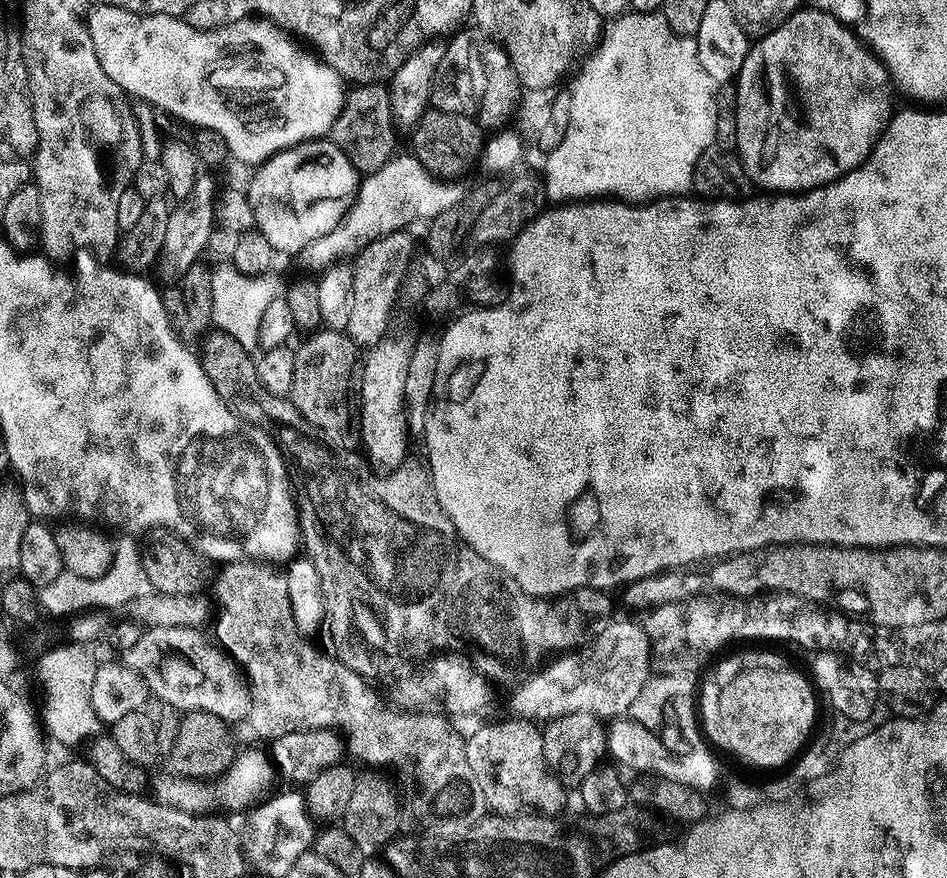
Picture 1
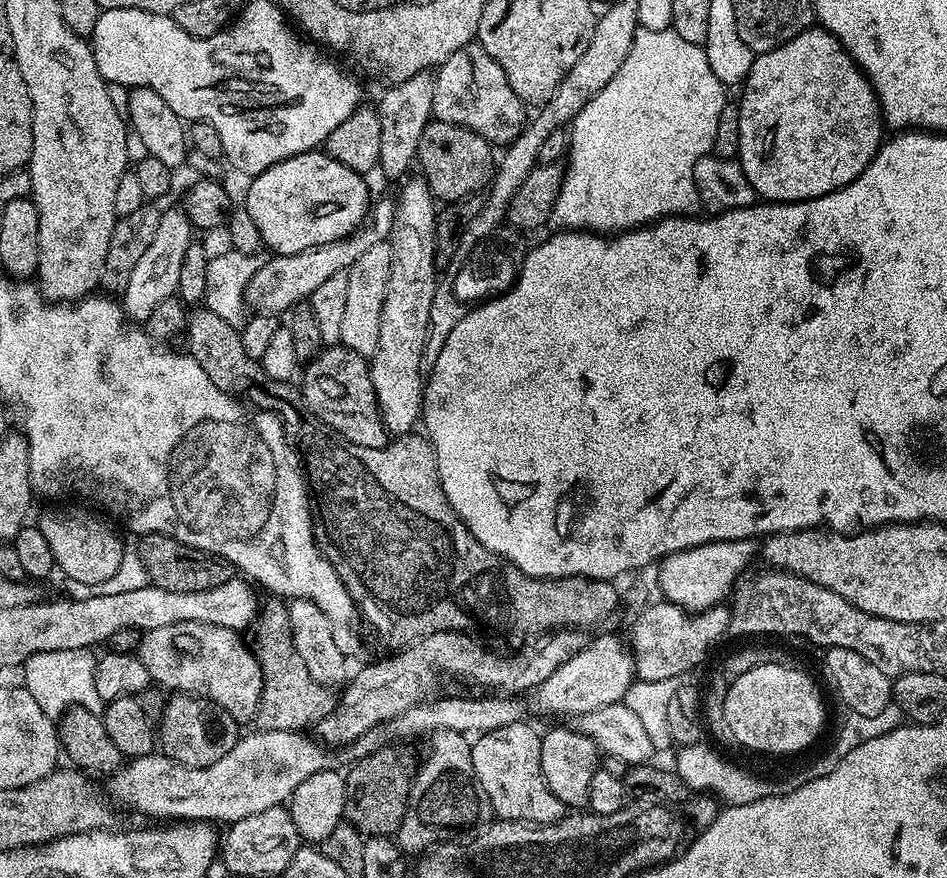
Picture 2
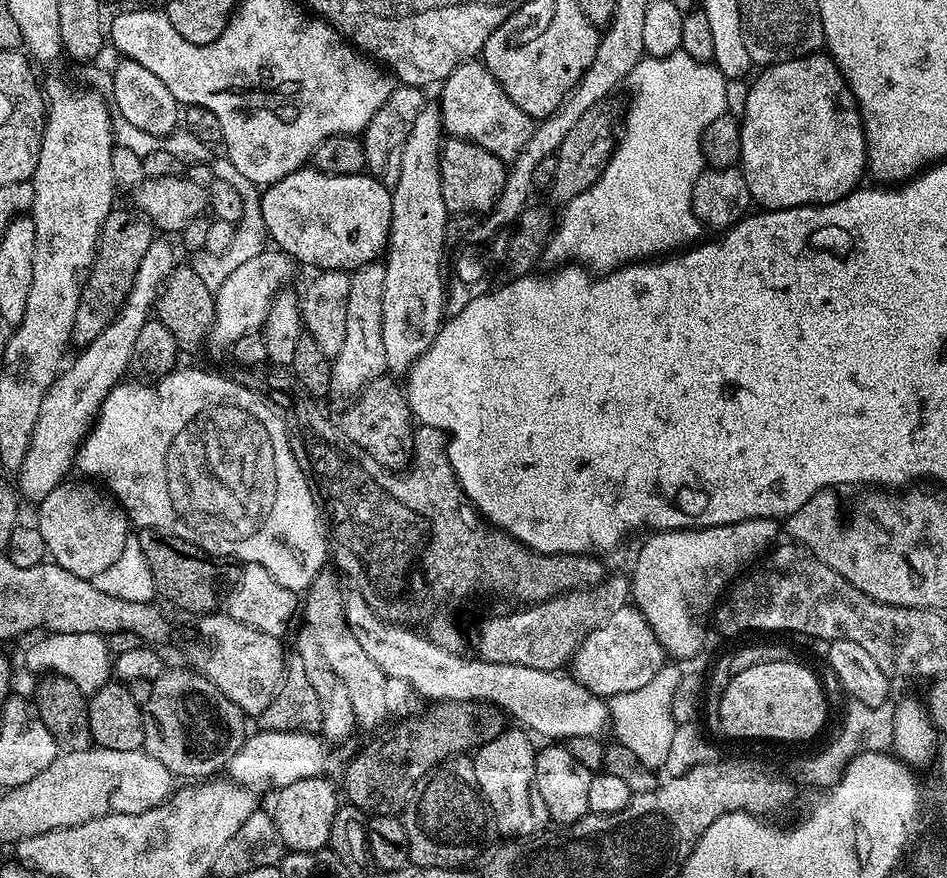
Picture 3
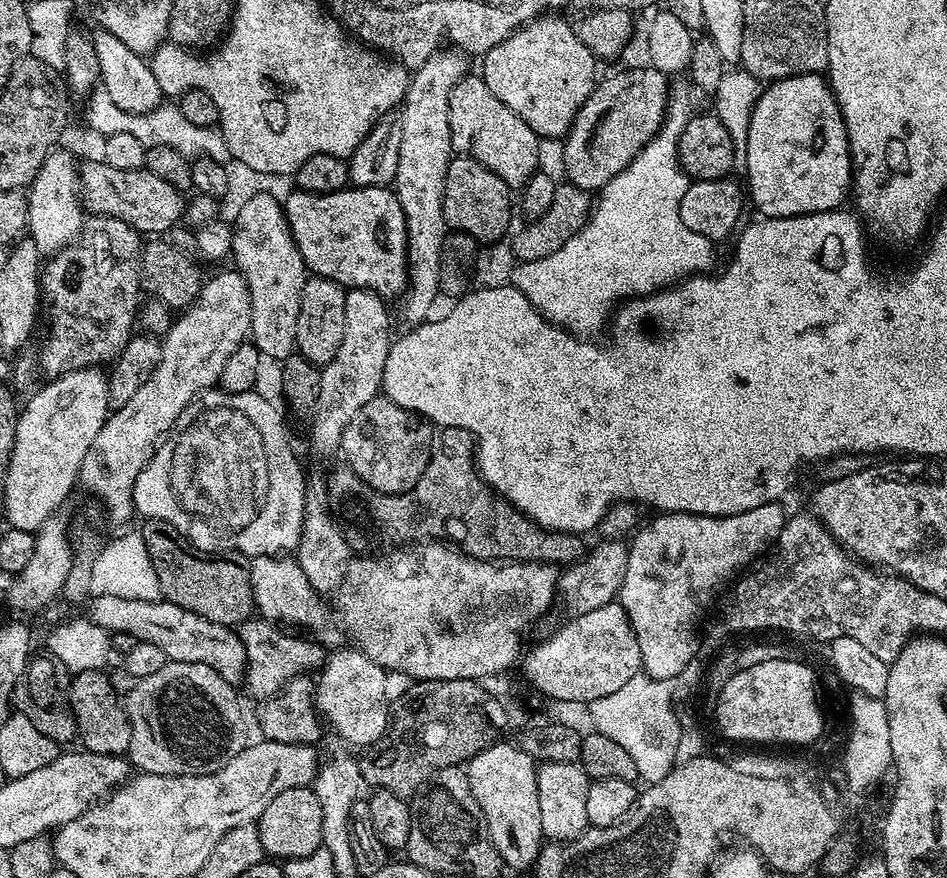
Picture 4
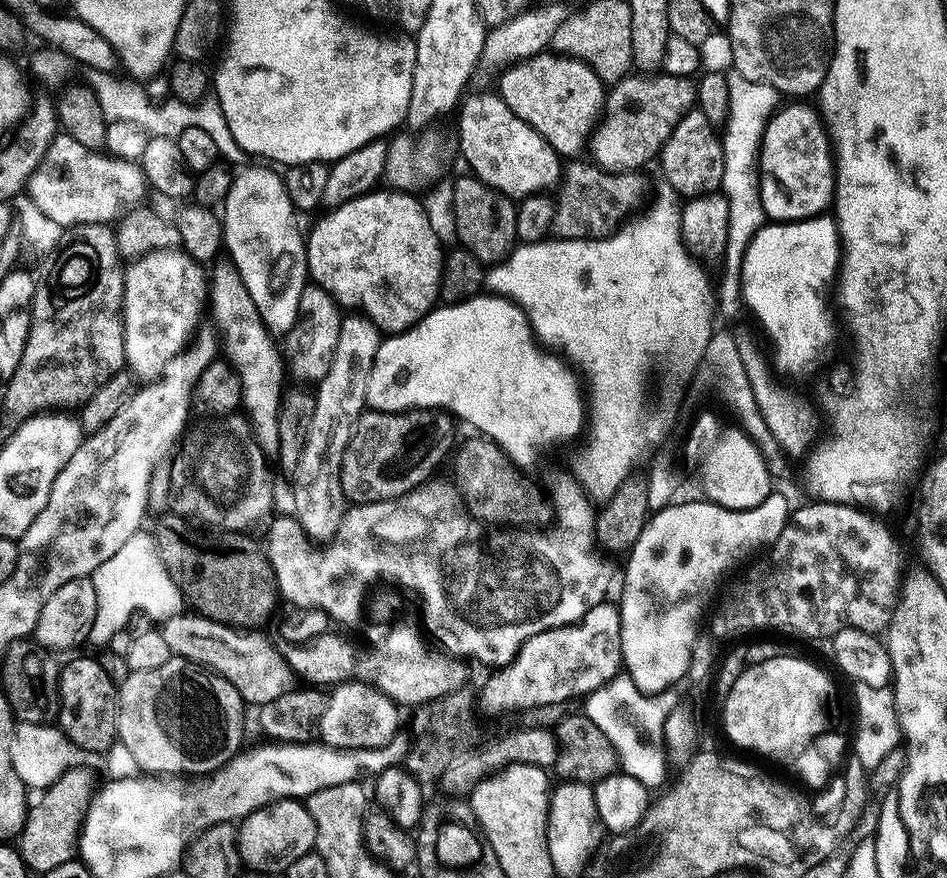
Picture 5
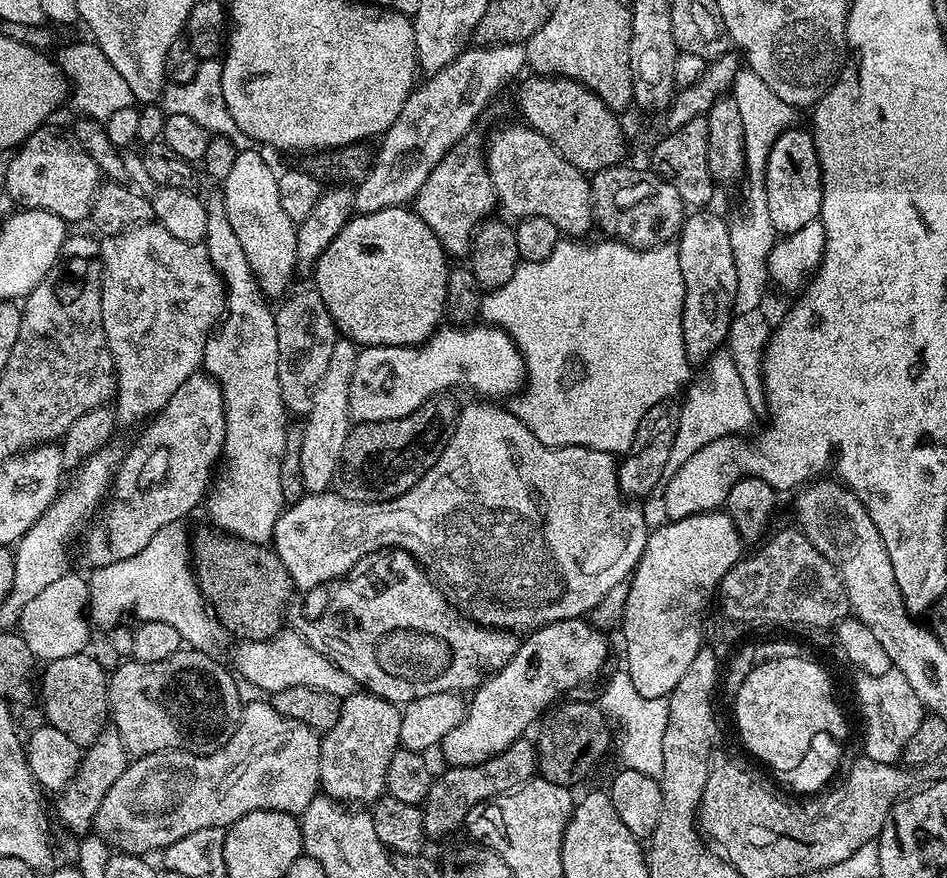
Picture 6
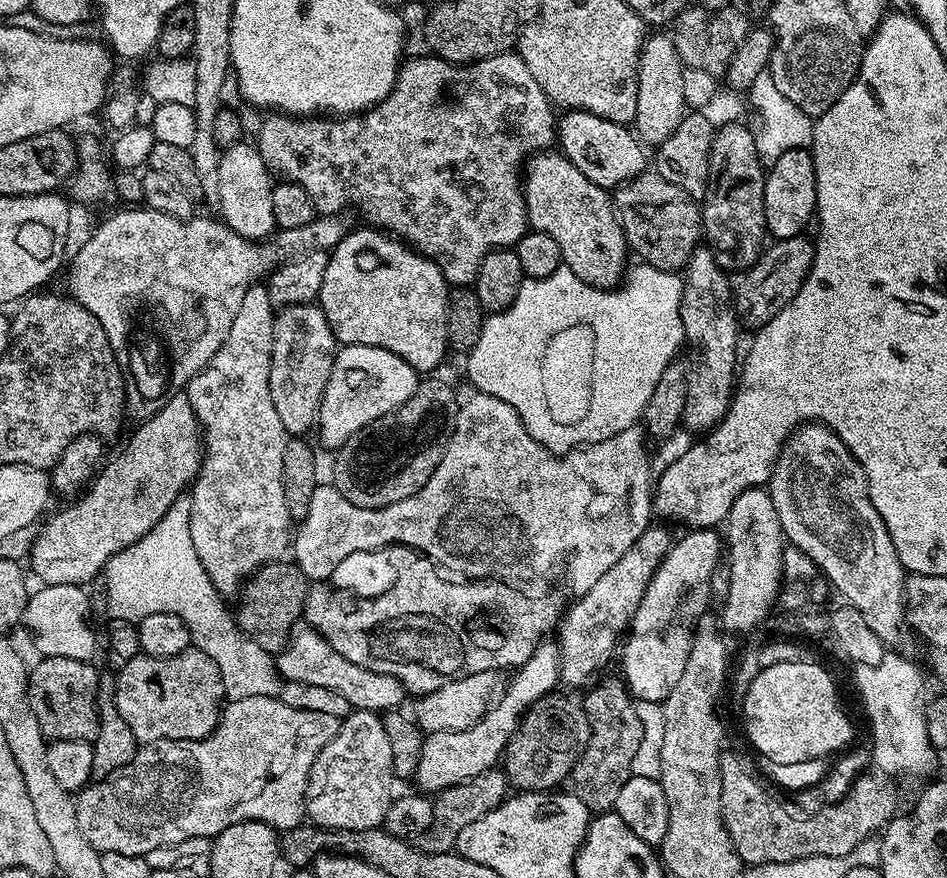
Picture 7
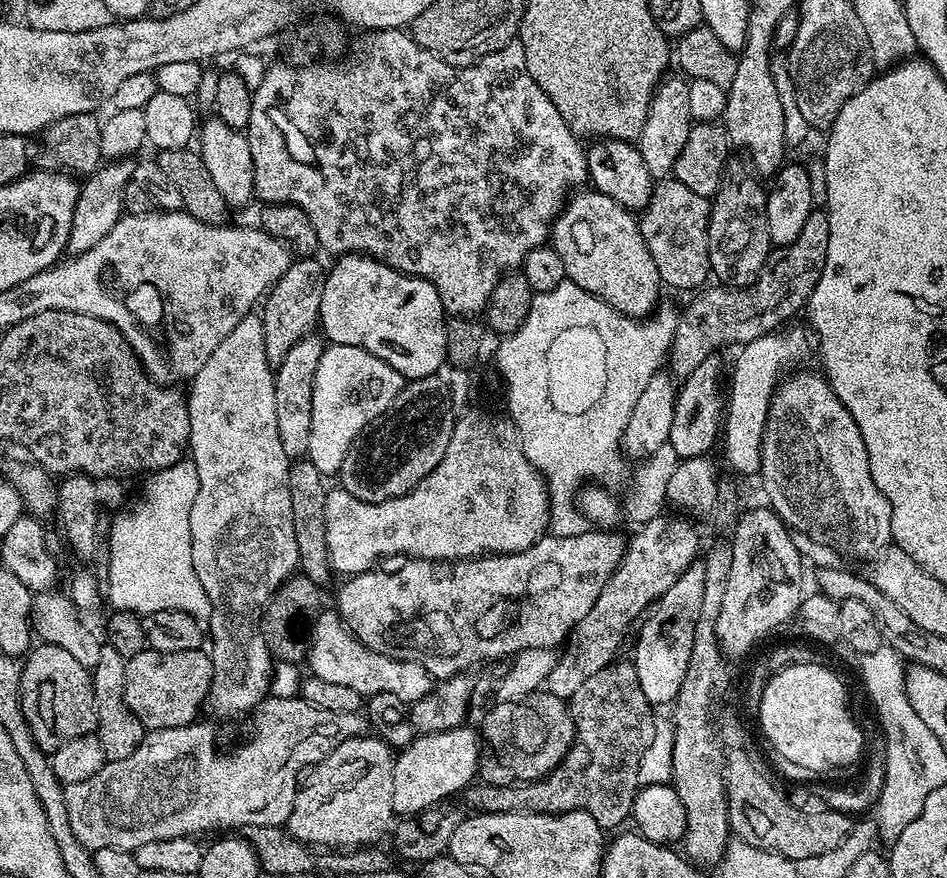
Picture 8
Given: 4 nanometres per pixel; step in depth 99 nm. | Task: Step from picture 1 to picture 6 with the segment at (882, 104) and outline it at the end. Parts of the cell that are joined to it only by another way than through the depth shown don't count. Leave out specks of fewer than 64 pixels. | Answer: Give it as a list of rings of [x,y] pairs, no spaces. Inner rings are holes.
[[[788,127],[774,142],[769,160],[766,162],[765,192],[766,209],[770,212],[770,219],[777,233],[787,234],[794,230],[802,230],[802,226],[813,223],[819,217],[822,206],[822,178],[816,153],[816,137],[807,127]]]

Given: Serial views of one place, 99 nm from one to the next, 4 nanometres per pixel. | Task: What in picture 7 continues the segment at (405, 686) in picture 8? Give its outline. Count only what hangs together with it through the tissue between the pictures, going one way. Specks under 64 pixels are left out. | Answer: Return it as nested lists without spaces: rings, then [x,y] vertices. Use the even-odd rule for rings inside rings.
[[[297,622],[294,625],[292,633],[288,636],[287,644],[280,649],[274,663],[276,671],[284,680],[310,682],[310,686],[326,686],[329,690],[338,690],[338,694],[342,694],[342,698],[346,698],[346,702],[350,702],[353,709],[361,712],[384,714],[389,710],[399,709],[404,696],[406,697],[404,684],[398,682],[398,678],[394,678],[390,674],[378,674],[374,670],[366,670],[362,666],[354,666],[354,662],[350,662],[350,658],[342,658],[342,654],[338,654],[338,650],[334,650],[334,646],[330,646],[330,642],[326,642],[326,638],[322,638],[322,634],[314,631],[307,622]]]

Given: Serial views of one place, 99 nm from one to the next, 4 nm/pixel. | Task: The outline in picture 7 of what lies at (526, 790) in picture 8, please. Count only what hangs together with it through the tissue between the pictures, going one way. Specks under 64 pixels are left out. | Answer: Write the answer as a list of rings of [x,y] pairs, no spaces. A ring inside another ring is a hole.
[[[616,680],[604,681],[582,700],[592,736],[569,776],[568,786],[592,812],[609,811],[615,807],[619,791],[632,775],[634,756],[642,742],[644,727],[638,718],[635,699],[627,685]]]

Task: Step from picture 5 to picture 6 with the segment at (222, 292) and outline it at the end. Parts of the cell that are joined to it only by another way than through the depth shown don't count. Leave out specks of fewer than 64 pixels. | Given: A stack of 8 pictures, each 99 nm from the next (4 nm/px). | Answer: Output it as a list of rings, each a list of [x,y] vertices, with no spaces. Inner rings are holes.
[[[216,190],[204,200],[206,206],[206,234],[203,245],[208,249],[208,257],[214,270],[224,281],[224,315],[216,325],[206,342],[204,351],[203,371],[213,376],[222,390],[224,399],[224,417],[226,430],[224,431],[224,451],[222,464],[224,469],[218,472],[210,491],[206,496],[208,516],[211,527],[227,534],[229,537],[242,540],[245,544],[267,545],[274,534],[274,526],[278,522],[280,513],[286,507],[282,498],[282,478],[280,477],[280,463],[282,450],[286,442],[286,409],[282,402],[282,394],[278,386],[278,330],[276,329],[276,313],[268,304],[269,297],[264,295],[250,270],[250,262],[246,262],[234,226],[230,226],[230,218],[226,214],[226,202],[223,191]]]

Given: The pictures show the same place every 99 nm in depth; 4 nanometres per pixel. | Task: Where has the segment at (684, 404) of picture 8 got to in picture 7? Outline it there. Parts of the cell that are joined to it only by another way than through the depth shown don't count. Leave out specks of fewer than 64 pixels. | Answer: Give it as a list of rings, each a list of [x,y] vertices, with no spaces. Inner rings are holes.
[[[698,246],[694,254],[682,269],[682,279],[684,281],[684,293],[680,303],[680,313],[682,314],[682,326],[684,327],[684,339],[690,345],[700,344],[696,348],[696,357],[692,360],[692,368],[687,369],[686,383],[686,406],[684,407],[683,427],[689,428],[696,434],[704,434],[716,427],[720,419],[728,412],[728,407],[732,401],[732,393],[738,383],[738,352],[736,356],[736,343],[740,340],[741,325],[738,323],[736,309],[734,307],[734,284],[729,273],[724,271],[722,266],[718,266],[716,255],[707,246]]]

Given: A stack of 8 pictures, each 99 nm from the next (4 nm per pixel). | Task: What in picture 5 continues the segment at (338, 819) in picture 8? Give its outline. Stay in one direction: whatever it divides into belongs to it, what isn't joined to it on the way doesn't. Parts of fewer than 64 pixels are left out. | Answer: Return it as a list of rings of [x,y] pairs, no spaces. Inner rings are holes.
[[[351,679],[337,683],[331,691],[327,693],[328,705],[318,729],[323,743],[336,748],[376,748],[386,746],[401,731],[401,709],[395,700],[379,692],[372,684]]]

